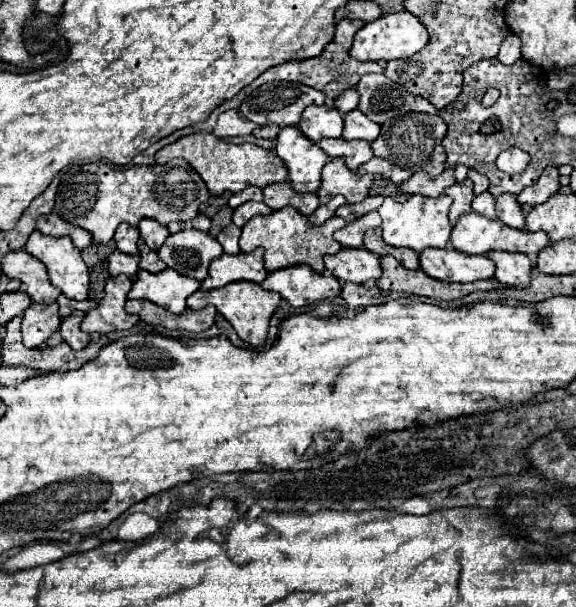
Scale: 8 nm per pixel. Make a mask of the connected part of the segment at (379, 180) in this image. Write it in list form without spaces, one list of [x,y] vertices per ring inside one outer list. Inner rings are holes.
[[[381,175],[373,177],[373,185],[369,189],[369,195],[389,195],[395,201],[405,201],[407,199],[407,193],[403,193],[397,183],[393,183],[393,181],[389,181],[389,179],[381,177]]]

